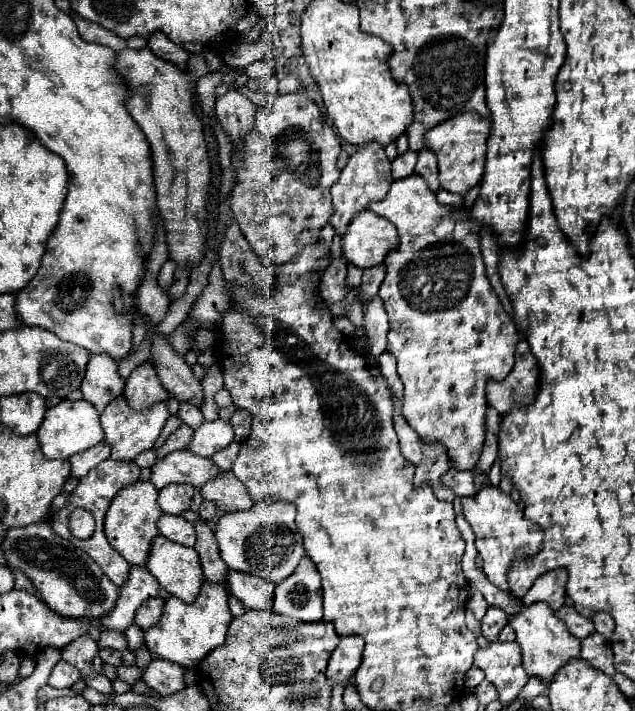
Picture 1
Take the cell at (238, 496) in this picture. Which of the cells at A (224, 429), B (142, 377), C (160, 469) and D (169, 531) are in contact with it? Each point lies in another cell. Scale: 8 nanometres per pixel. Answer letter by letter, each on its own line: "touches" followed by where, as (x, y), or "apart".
A: apart
B: apart
C: touches (212, 479)
D: apart

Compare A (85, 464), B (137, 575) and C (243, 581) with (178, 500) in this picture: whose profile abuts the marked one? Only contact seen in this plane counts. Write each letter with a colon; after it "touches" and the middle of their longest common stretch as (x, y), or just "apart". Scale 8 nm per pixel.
A: apart
B: apart
C: apart

